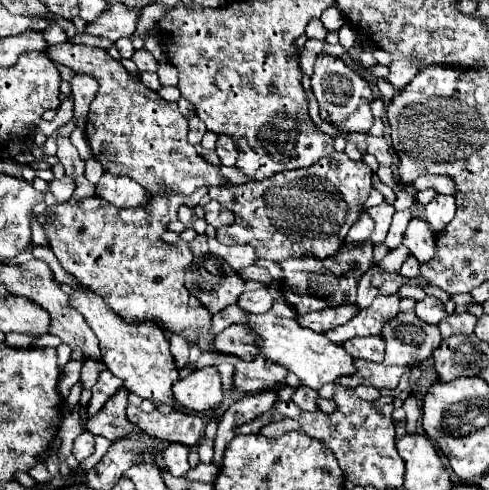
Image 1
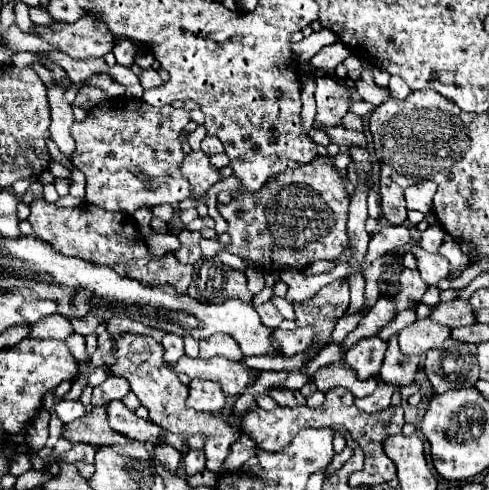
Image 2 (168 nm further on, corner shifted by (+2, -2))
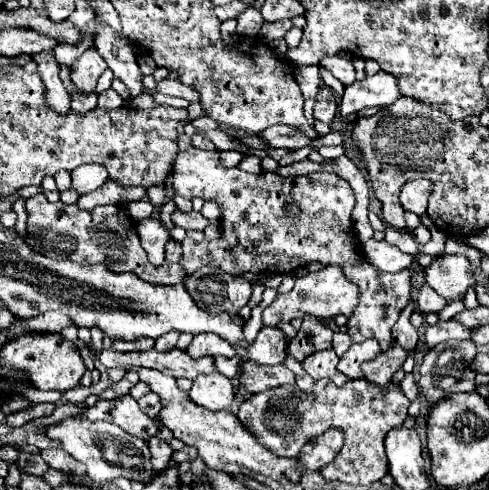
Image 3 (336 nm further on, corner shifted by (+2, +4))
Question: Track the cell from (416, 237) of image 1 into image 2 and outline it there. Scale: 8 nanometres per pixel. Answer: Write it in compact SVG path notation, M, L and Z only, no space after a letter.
M412 246L412 254L418 258L418 272L428 286L438 286L440 280L448 278L450 262L440 254L430 254L420 246Z

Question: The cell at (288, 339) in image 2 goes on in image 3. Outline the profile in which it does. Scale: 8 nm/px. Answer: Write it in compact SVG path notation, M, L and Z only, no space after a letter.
M264 326L254 344L248 346L248 360L256 364L280 364L286 358L288 338L280 328Z

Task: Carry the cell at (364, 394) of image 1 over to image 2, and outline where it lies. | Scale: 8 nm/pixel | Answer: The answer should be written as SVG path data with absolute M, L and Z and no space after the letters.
M378 376L378 386L376 386L374 394L372 394L372 396L355 398L354 404L356 404L360 410L364 410L364 412L378 412L378 410L390 406L390 398L392 398L392 392L394 392L396 388L398 388L396 384L386 384L386 382Z

